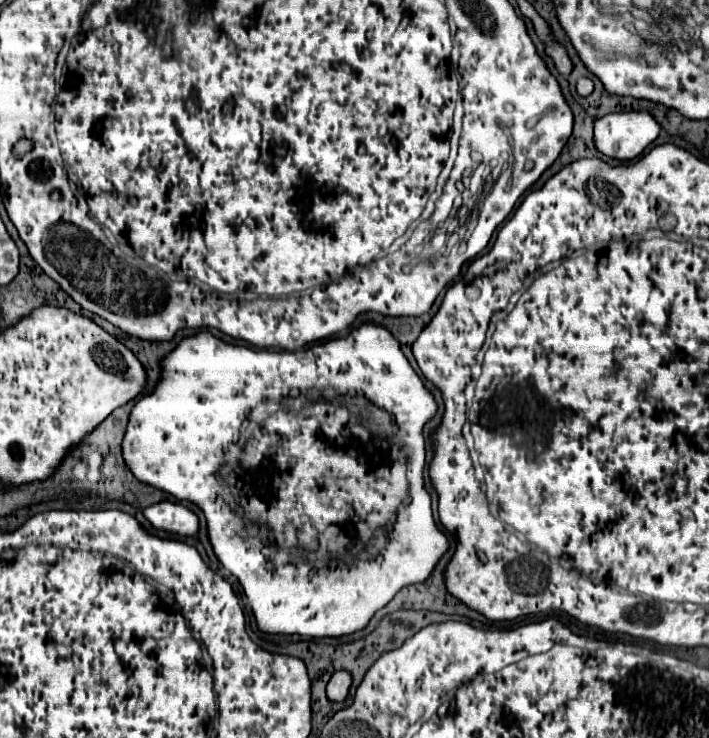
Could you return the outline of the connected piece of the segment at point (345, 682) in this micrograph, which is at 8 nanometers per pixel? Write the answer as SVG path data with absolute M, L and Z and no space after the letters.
M336 671L332 675L332 679L328 681L328 685L326 685L326 697L328 697L328 701L344 701L346 695L348 695L350 683L352 683L350 673Z

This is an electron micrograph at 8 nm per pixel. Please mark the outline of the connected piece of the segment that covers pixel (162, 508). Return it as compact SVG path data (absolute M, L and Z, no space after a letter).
M162 501L144 509L144 517L158 531L168 531L182 537L192 537L198 531L198 517L172 501Z

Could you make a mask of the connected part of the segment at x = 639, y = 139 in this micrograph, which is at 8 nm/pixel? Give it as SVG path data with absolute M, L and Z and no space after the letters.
M646 111L610 113L594 123L596 149L618 161L636 159L660 133L660 125Z

